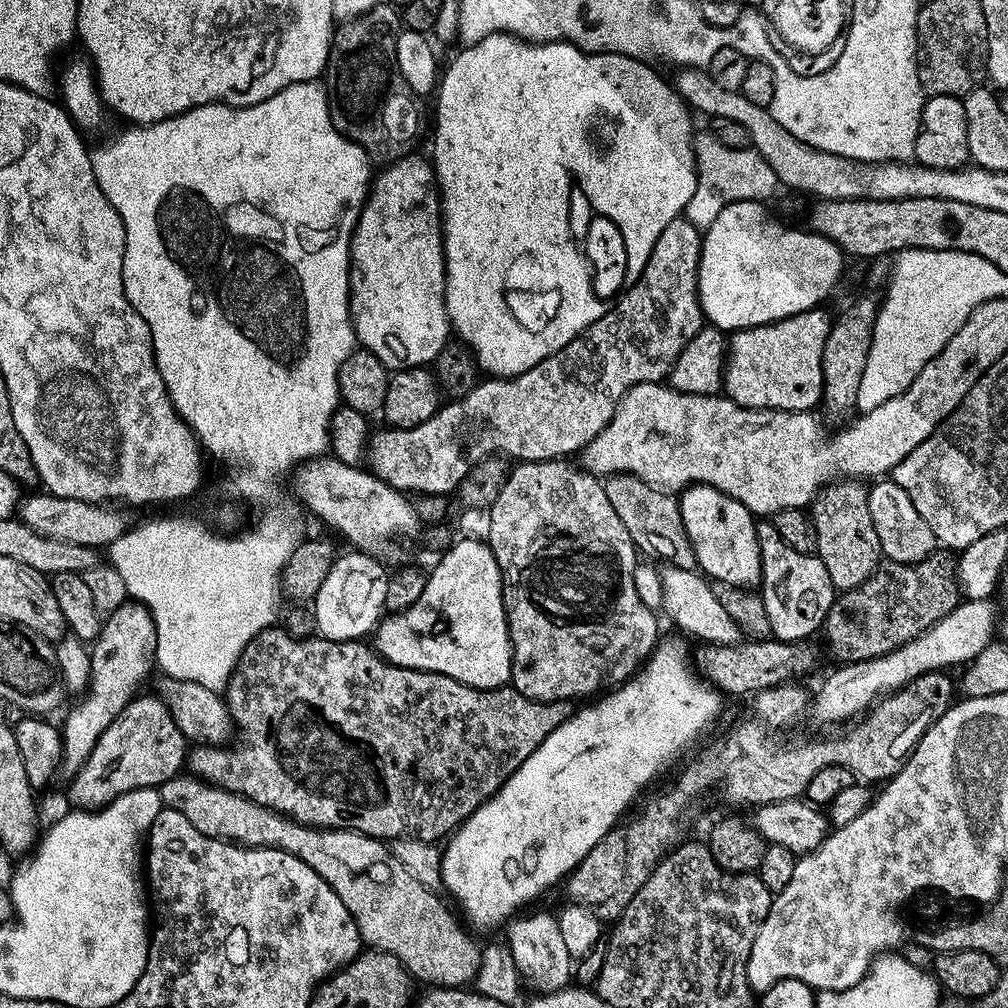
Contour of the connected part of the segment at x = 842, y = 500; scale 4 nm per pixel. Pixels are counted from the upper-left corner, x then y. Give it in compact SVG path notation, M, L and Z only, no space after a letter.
M841 478L816 493L810 505L814 530L818 530L815 555L826 566L830 582L840 592L858 587L880 567L882 555L877 531L871 521L868 505L869 489L856 478Z

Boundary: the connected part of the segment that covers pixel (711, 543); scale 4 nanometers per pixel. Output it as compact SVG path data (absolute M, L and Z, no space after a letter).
M693 484L679 493L684 533L694 550L696 568L709 581L729 584L732 588L752 590L760 583L762 554L756 533L757 517L722 490L705 484Z

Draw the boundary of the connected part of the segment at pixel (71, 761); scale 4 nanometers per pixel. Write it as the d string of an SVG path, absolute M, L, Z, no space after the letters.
M129 602L118 606L103 621L99 636L90 648L92 678L81 704L68 712L62 725L63 771L75 774L90 758L102 730L122 714L122 710L141 691L140 683L151 674L156 662L156 623L142 604Z

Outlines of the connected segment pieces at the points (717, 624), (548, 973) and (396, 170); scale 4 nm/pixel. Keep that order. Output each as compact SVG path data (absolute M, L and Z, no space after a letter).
M673 564L665 565L660 571L662 582L661 611L682 630L688 634L695 634L697 641L720 645L738 645L743 639L737 623L730 614L723 609L715 589L711 583L697 571L680 568Z
M548 912L520 914L507 925L506 943L513 952L514 962L525 985L533 988L536 994L556 992L569 987L574 976L574 957L566 950L566 941L560 933L560 922Z
M417 154L403 156L401 160L391 161L384 173L377 175L371 181L368 198L352 231L352 250L350 253L350 319L356 330L357 341L367 351L373 352L389 370L401 370L428 366L436 359L450 340L450 325L448 323L448 307L444 301L444 230L440 219L440 190L436 187L436 170L427 159Z

